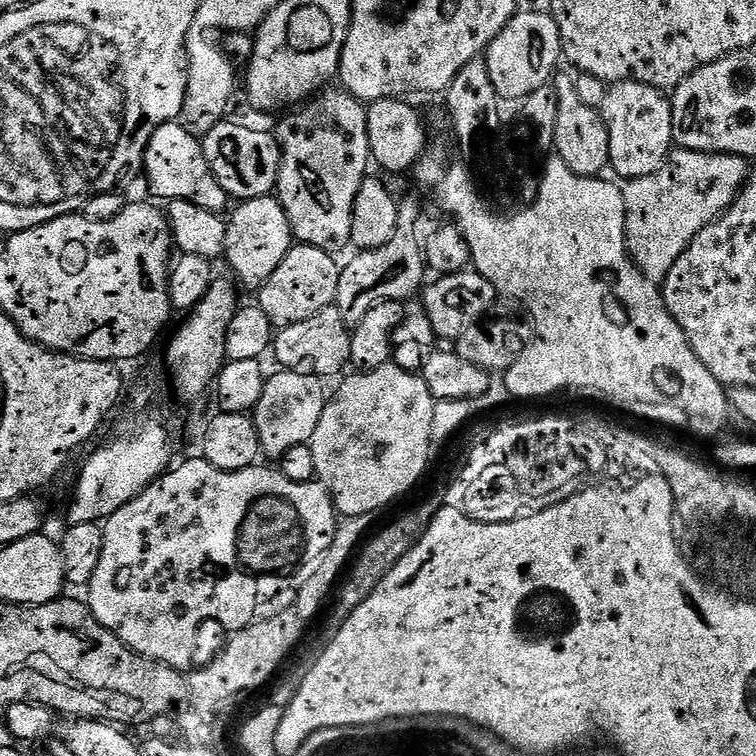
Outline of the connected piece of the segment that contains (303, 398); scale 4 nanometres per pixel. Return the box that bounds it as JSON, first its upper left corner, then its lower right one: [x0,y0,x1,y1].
[254,370,330,458]

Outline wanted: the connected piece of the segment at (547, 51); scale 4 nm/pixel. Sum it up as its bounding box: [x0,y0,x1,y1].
[486,11,562,102]

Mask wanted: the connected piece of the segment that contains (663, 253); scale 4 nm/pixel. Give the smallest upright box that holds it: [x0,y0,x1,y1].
[619,150,750,285]

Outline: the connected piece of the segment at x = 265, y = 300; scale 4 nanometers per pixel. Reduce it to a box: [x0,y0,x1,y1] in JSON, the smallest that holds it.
[258,243,341,329]

